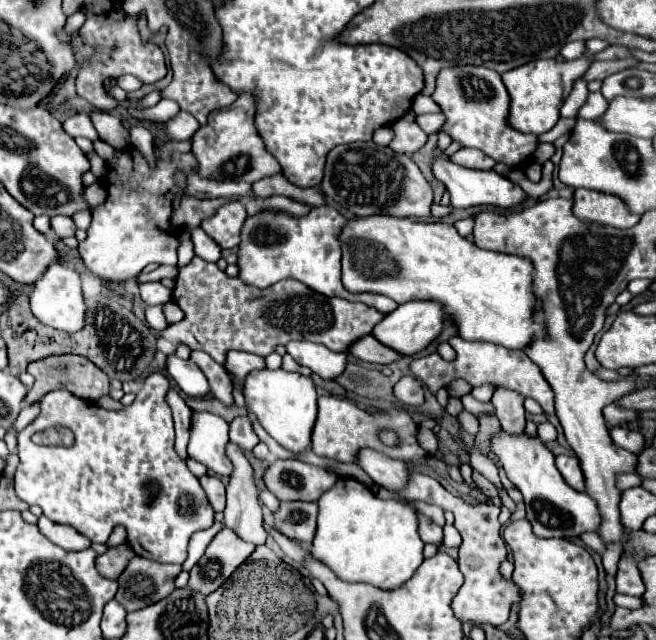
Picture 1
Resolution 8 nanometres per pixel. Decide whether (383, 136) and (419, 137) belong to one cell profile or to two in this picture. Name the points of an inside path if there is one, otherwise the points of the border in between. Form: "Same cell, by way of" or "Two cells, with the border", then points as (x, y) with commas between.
Two cells, with the border (389, 146), (389, 143), (393, 141), (393, 137), (395, 137), (395, 133), (393, 133), (393, 129), (391, 129), (391, 126)

